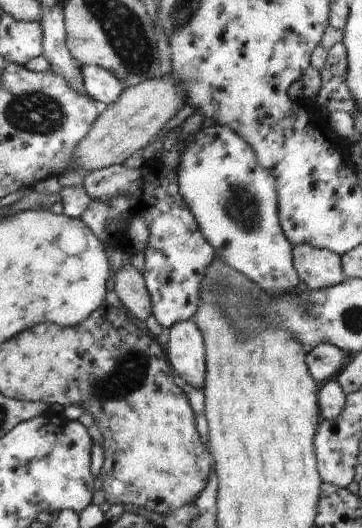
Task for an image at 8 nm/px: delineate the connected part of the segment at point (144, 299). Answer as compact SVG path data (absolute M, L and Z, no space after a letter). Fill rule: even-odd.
M126 264L116 271L113 290L118 295L122 307L145 323L151 314L150 294L147 292L143 275L132 264Z

